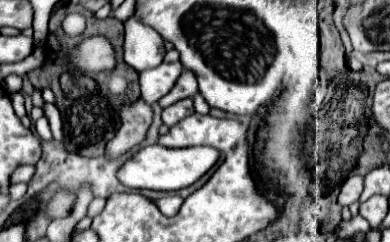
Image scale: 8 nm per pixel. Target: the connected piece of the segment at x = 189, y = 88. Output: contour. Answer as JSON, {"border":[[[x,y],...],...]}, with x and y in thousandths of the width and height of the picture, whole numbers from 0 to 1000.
{"border":[[[472,289],[462,306],[462,322],[451,331],[451,355],[405,421],[415,446],[426,446],[431,430],[446,430],[467,405],[492,405],[508,380],[508,347],[503,347],[503,306],[492,289]]]}

